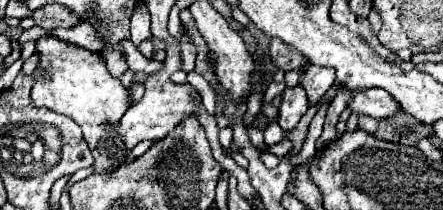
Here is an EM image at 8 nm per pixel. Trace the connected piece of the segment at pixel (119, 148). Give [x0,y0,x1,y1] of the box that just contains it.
[32,36,128,174]

